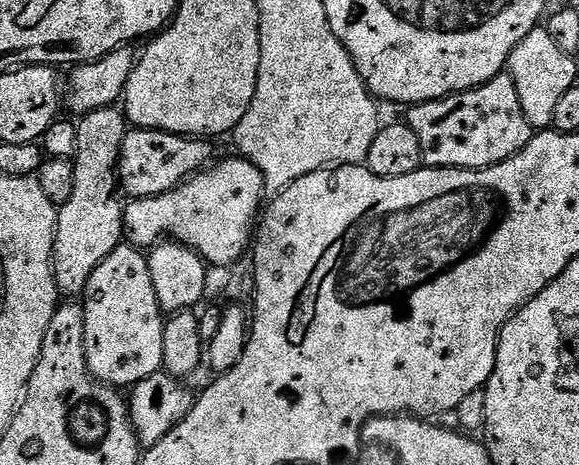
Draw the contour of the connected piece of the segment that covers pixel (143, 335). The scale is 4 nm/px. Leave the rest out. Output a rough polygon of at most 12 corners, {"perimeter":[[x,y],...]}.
{"perimeter":[[117,246],[85,294],[89,371],[132,388],[163,367],[148,257]]}

